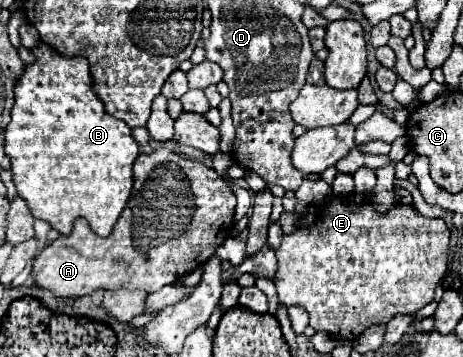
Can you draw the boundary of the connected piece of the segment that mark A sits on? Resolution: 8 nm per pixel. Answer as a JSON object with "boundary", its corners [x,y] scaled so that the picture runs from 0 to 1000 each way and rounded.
{"boundary":[[[341,412],[333,429],[302,434],[294,445],[285,552],[263,591],[246,653],[238,664],[212,664],[181,613],[164,613],[168,625],[160,625],[160,641],[147,664],[121,669],[78,714],[69,737],[73,793],[112,815],[130,838],[181,832],[207,810],[302,810],[315,821],[341,815],[363,793],[389,787],[467,709],[467,697],[501,653],[505,580],[510,546],[458,468],[410,451],[359,412]]]}

